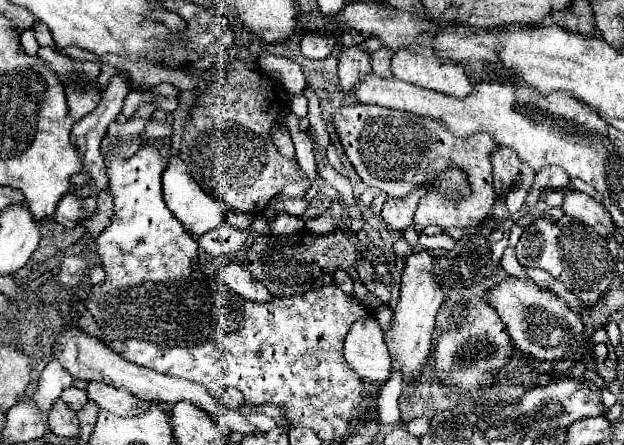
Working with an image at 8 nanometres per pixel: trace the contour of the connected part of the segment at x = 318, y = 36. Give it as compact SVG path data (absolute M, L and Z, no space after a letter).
M304 31L300 37L300 49L308 59L324 59L330 55L336 43L334 35L326 35L320 31Z

